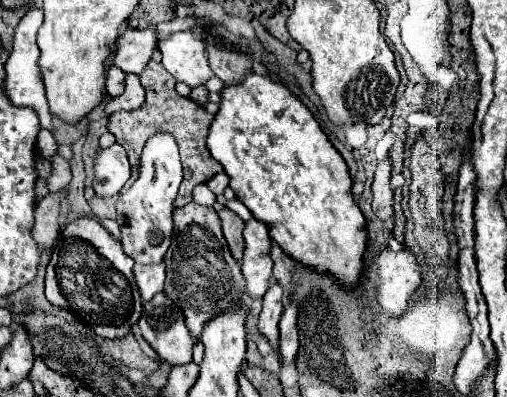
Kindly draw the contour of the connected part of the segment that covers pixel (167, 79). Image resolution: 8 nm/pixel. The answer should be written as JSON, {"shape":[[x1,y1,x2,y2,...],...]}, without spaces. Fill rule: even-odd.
{"shape":[[149,61,147,63,145,71,141,73,141,85,147,91,147,99,145,99,143,107,135,109,135,111,113,113,109,117,109,131,115,135,117,143,125,147,133,167,139,163,141,149,143,149,145,141,149,139,149,135,153,135,157,131,169,131,177,139,185,175,183,175,179,195,175,199,175,207,183,207,183,205,187,205,191,201,191,191,193,191,195,185,205,183,207,179,211,179,213,175,217,175,223,169,221,163,217,163,209,155,209,149,207,149,207,133,209,133,209,127,213,123,213,115,207,113,205,107,201,107,195,101,191,101,187,97,181,97,177,93,173,75,169,75,159,61]]}

